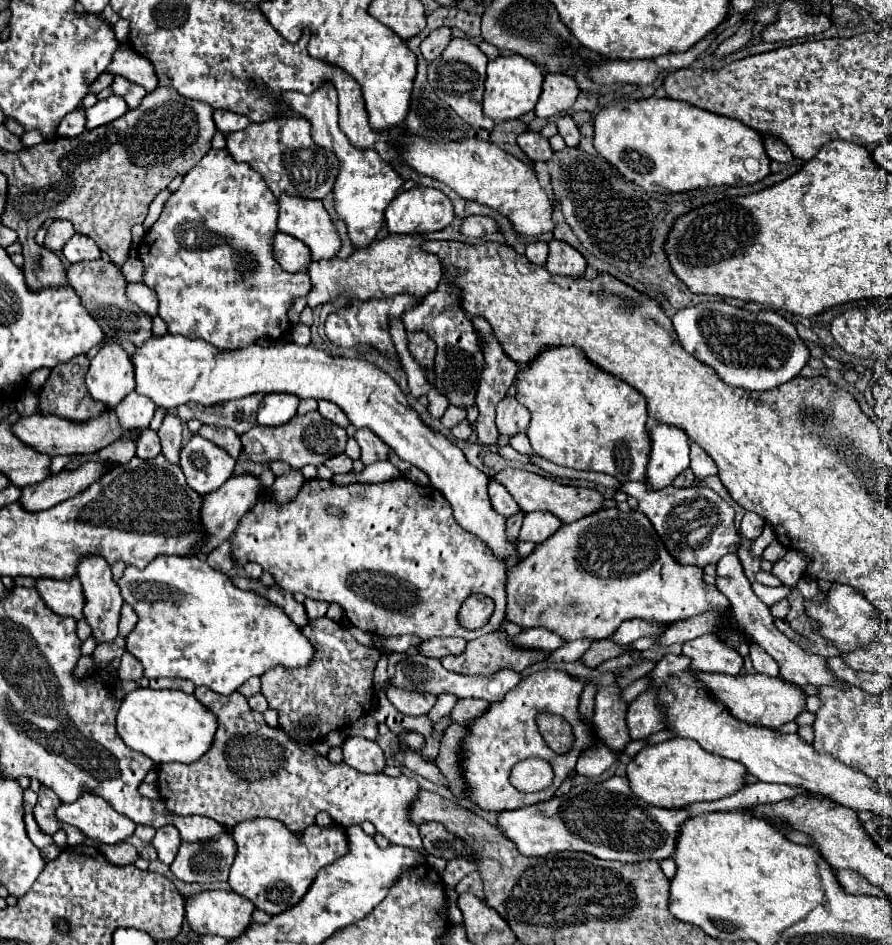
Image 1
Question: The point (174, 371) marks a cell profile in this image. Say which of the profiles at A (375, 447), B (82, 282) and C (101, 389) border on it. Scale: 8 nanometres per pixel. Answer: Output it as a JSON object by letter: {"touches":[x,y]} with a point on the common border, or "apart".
{"A":{"touches":[377,436]},"B":{"touches":[144,340]},"C":{"touches":[134,372]}}

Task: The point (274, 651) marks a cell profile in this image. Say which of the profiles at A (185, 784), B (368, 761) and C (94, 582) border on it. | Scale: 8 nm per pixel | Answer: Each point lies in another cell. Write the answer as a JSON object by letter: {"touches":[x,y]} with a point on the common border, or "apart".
{"A":{"touches":[215,691]},"B":"apart","C":{"touches":[119,593]}}

